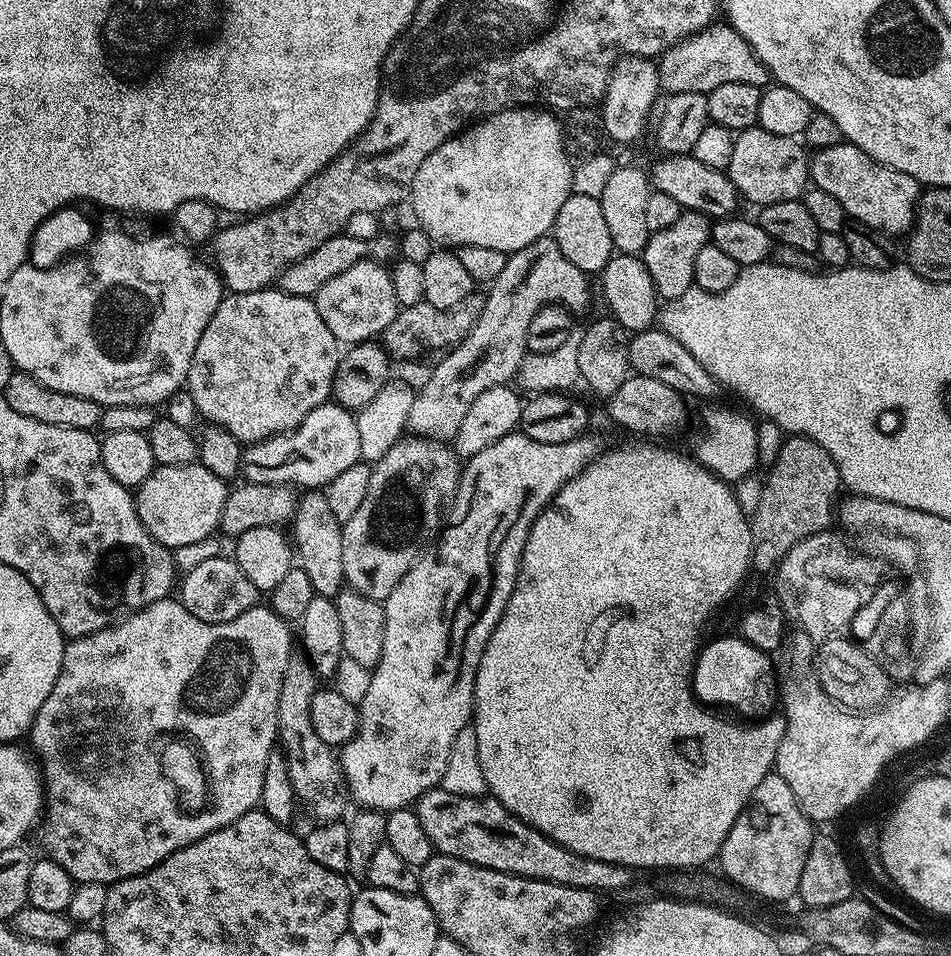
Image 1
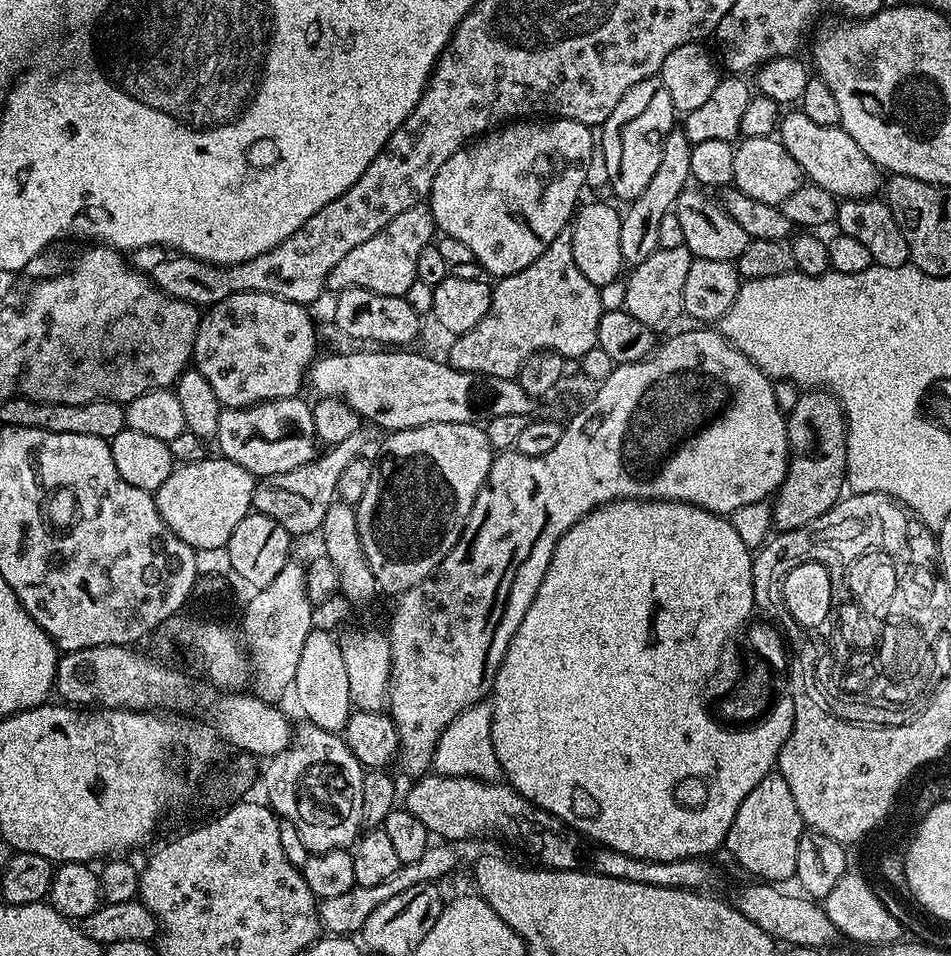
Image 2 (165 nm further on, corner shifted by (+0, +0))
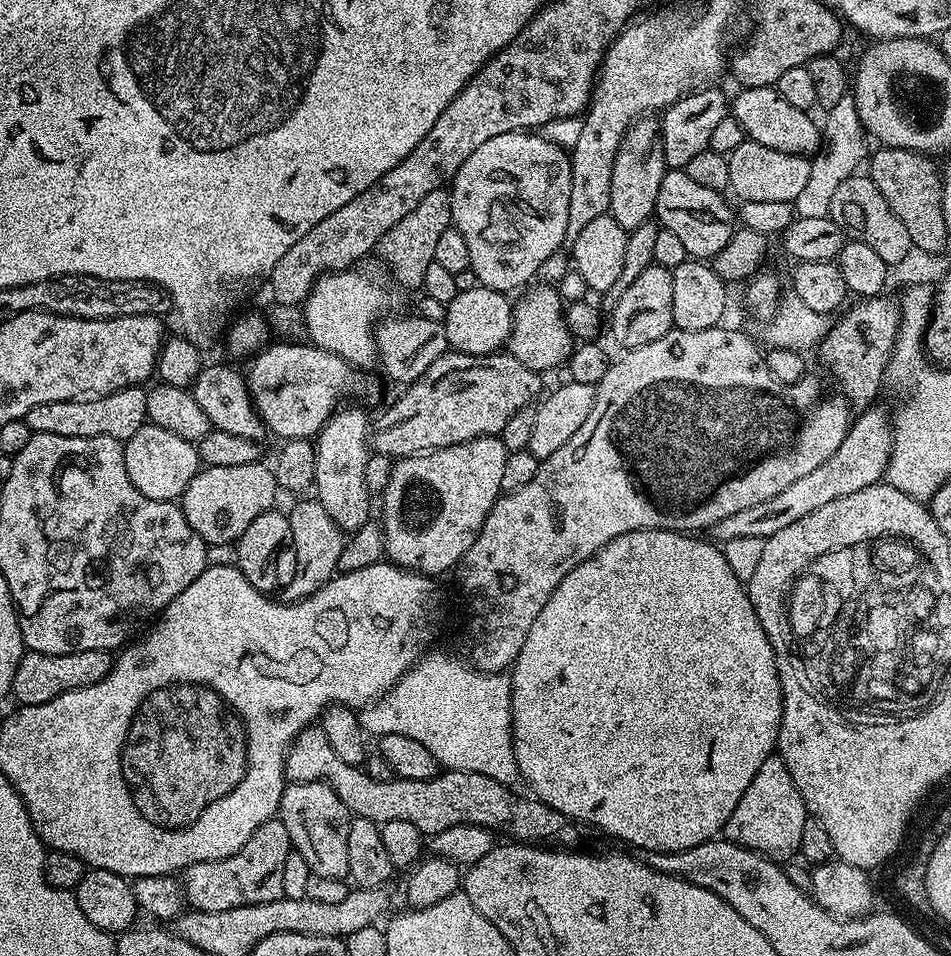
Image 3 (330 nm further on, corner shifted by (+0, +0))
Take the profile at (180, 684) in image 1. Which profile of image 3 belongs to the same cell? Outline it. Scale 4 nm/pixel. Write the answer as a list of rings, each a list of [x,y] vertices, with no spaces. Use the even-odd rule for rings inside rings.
[[[300,498],[296,505],[293,506],[292,512],[287,513],[292,531],[290,541],[291,551],[296,551],[296,560],[300,565],[296,568],[296,573],[287,580],[283,585],[283,599],[288,602],[304,600],[308,596],[313,596],[323,584],[327,584],[333,576],[337,575],[338,558],[342,558],[344,541],[346,533],[340,529],[326,514],[326,510],[320,505],[319,500],[315,498]]]

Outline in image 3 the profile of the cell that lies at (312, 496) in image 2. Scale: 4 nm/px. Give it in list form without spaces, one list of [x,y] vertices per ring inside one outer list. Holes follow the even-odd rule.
[[[449,350],[440,356],[413,384],[407,385],[404,392],[380,417],[375,417],[370,432],[372,452],[381,452],[393,458],[418,456],[422,452],[433,452],[458,442],[470,442],[479,436],[499,436],[500,431],[514,418],[518,410],[529,407],[532,399],[540,392],[541,373],[522,366],[518,358],[501,350],[490,356],[471,356],[465,352]]]

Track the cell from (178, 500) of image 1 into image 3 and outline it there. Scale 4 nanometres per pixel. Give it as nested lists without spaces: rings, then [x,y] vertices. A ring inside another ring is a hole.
[[[257,462],[246,466],[201,467],[178,503],[186,514],[186,522],[190,522],[194,534],[201,536],[205,544],[230,544],[239,540],[258,514],[273,511],[276,495],[275,471],[264,462]]]

